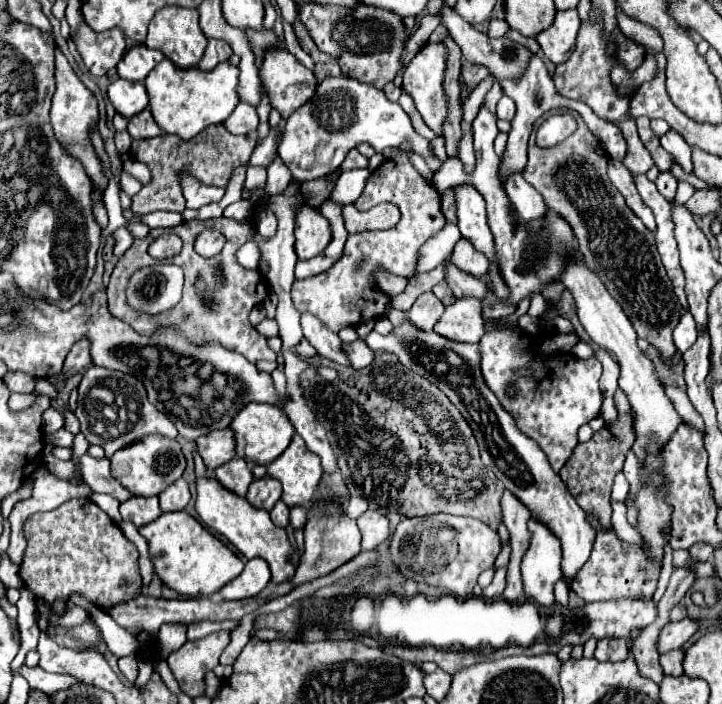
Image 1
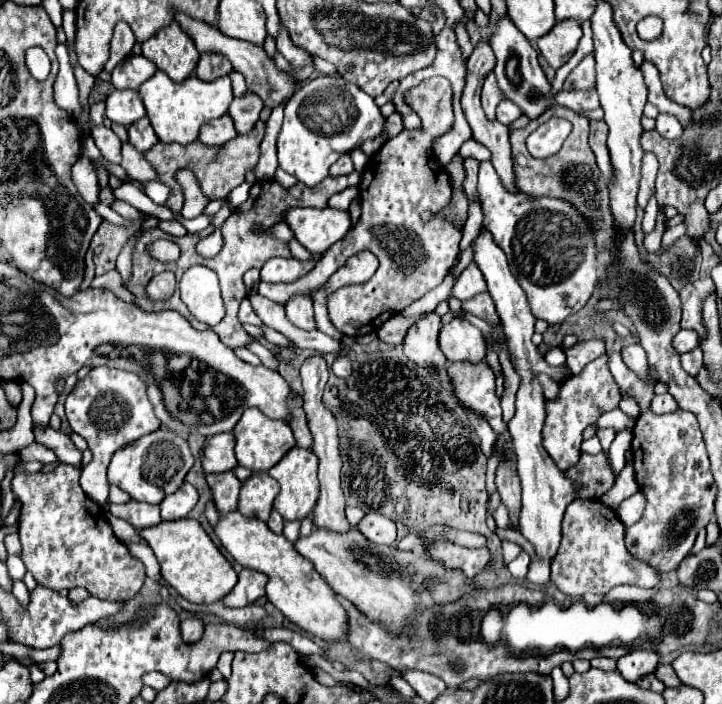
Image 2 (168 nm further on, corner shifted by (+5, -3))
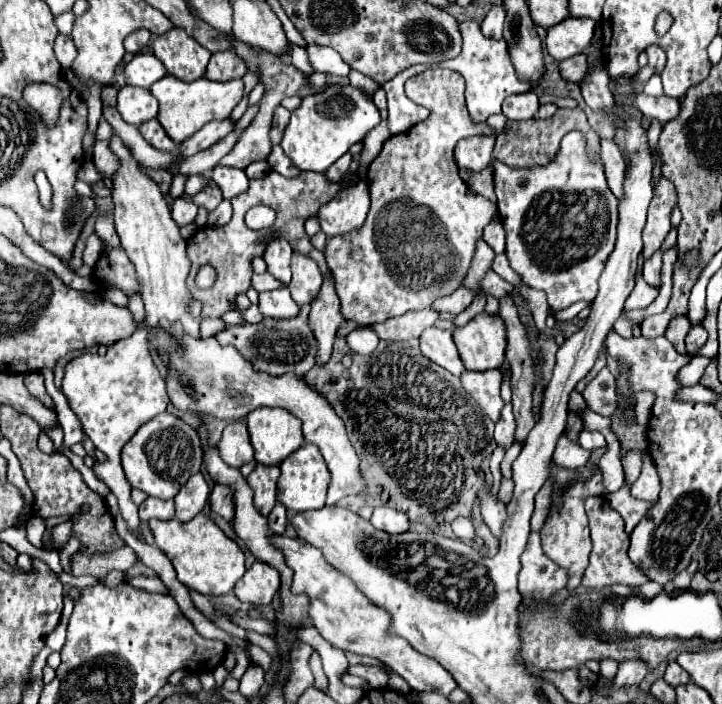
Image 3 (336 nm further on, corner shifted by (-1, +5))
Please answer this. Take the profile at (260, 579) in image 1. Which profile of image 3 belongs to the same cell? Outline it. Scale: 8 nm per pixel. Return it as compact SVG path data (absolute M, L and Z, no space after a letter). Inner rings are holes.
M255 561L251 569L247 569L247 573L235 585L237 599L255 607L269 605L277 591L279 591L279 573L261 561Z

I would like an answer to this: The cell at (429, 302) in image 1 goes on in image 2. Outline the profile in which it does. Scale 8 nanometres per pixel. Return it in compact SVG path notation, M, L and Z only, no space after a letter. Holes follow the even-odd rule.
M435 311L423 313L409 327L403 341L403 353L421 367L445 367L447 359L437 345L439 329L441 329L441 317Z

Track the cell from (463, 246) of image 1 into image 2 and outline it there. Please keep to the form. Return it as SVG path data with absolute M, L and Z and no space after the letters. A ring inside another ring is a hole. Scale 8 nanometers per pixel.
M469 263L463 269L461 277L457 279L457 283L453 287L453 295L463 301L463 299L469 299L469 297L473 297L477 293L483 293L483 291L487 291L483 275L481 275L481 271L479 271L479 267L475 263Z

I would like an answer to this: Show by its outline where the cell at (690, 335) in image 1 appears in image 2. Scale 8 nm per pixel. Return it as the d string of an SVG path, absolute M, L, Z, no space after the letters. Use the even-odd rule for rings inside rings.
M681 329L675 339L673 339L673 349L681 355L681 353L687 353L687 351L693 351L699 343L699 335L697 331L691 331L691 329Z

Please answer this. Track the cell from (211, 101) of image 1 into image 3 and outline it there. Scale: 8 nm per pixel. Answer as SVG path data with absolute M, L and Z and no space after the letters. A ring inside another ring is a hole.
M165 75L151 87L153 97L159 101L159 123L165 129L165 133L175 141L181 143L195 135L205 123L209 121L223 121L231 115L235 105L243 99L245 85L241 79L235 79L231 83L219 83L219 81L209 81L205 77L193 81L193 83L183 83L171 75Z

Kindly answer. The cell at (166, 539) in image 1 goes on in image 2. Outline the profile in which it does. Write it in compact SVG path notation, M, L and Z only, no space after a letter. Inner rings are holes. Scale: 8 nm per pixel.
M177 519L177 521L161 521L159 525L147 527L139 533L147 539L153 549L163 579L187 601L191 603L213 603L223 599L231 587L237 583L237 573L233 565L223 557L211 537L203 531L201 523L195 519Z

